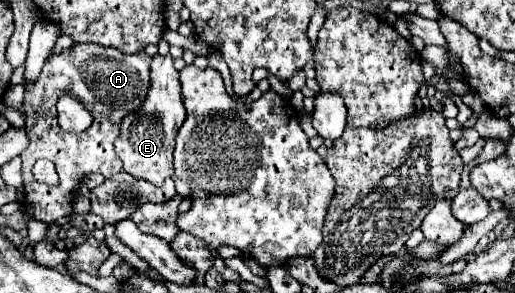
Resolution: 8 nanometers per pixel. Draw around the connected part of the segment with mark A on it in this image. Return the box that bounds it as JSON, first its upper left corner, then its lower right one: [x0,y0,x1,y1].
[22,43,152,225]

